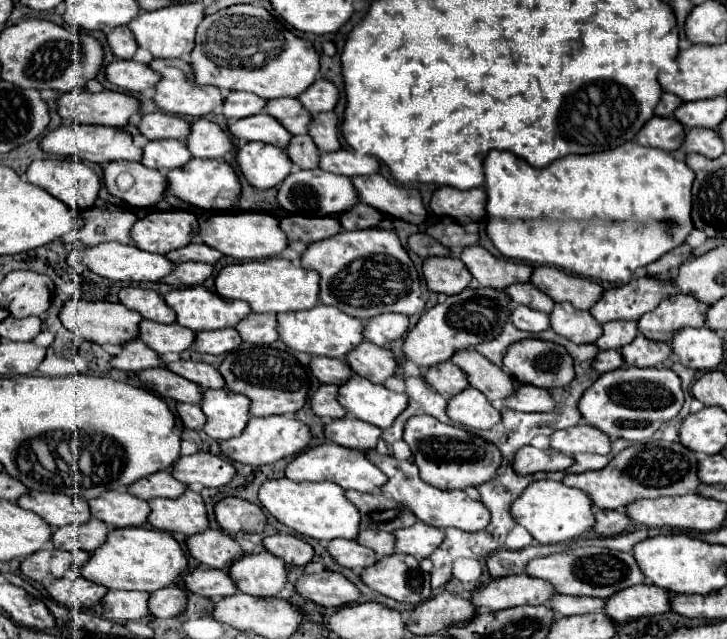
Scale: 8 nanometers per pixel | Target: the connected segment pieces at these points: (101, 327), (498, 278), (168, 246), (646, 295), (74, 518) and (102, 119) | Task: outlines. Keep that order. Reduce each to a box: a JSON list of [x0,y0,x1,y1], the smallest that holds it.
[[58,297,142,345],[460,245,532,289],[130,209,196,255],[590,277,664,323],[16,491,90,527],[56,89,140,127]]

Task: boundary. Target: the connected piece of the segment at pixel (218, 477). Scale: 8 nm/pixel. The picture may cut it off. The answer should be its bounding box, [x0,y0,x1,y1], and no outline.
[172,451,236,487]

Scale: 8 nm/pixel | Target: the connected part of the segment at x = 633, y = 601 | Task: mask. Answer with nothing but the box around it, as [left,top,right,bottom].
[604,585,670,623]

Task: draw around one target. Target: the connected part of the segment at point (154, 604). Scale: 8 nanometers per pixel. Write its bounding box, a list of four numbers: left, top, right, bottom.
[148,585,186,619]

